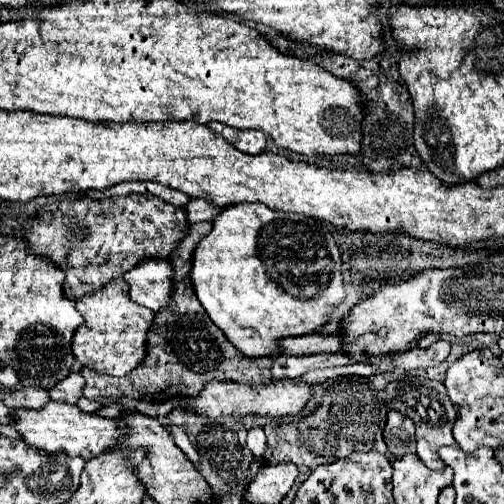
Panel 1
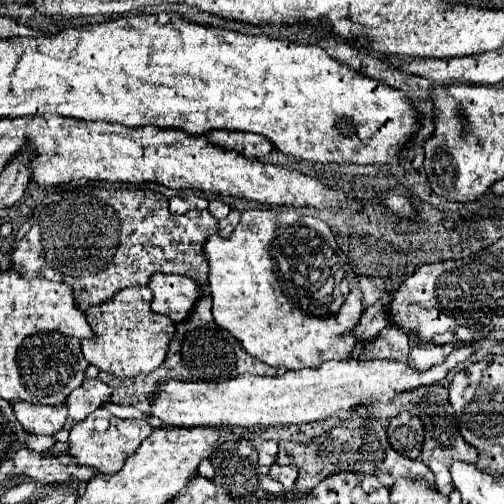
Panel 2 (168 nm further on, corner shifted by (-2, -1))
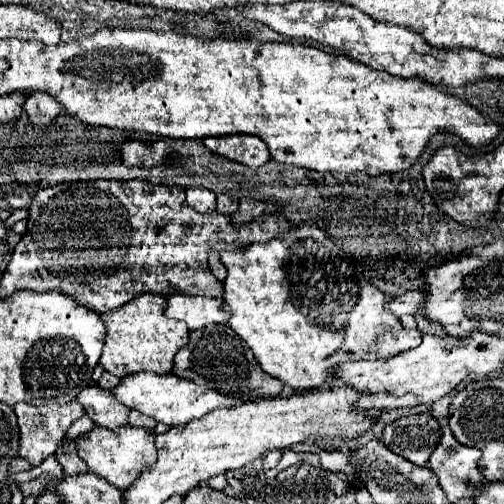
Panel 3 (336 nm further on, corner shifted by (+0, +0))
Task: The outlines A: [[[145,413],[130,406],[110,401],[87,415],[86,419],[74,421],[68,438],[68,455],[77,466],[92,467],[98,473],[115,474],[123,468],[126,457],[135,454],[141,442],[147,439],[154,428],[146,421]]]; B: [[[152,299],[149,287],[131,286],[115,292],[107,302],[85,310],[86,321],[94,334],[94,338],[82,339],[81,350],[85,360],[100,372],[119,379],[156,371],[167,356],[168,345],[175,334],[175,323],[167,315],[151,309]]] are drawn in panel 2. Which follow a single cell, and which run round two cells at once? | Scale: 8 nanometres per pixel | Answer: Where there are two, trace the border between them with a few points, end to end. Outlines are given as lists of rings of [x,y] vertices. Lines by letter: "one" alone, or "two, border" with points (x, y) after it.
A: two, border (101, 407), (121, 418), (142, 418), (145, 420)
B: one

